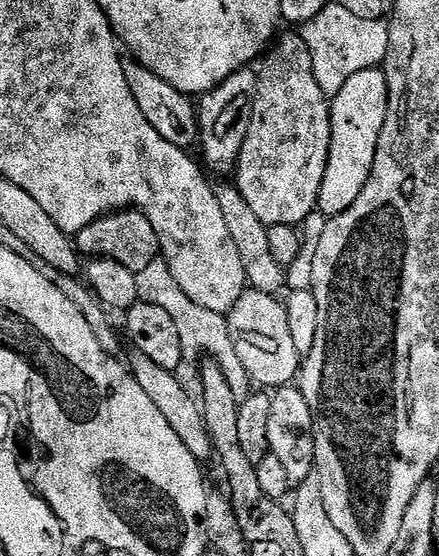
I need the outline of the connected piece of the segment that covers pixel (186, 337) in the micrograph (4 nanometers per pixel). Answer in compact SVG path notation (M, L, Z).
M158 257L147 265L147 269L136 272L137 297L140 302L159 305L159 309L167 309L168 315L179 325L179 339L186 356L201 355L217 360L223 373L227 373L227 381L231 381L231 389L238 393L250 390L251 377L247 369L243 369L243 361L239 361L239 353L235 353L235 341L231 341L231 329L226 316L215 313L211 309L203 309L203 305L195 305L187 293L179 287L179 281L172 276L171 269L164 258Z

